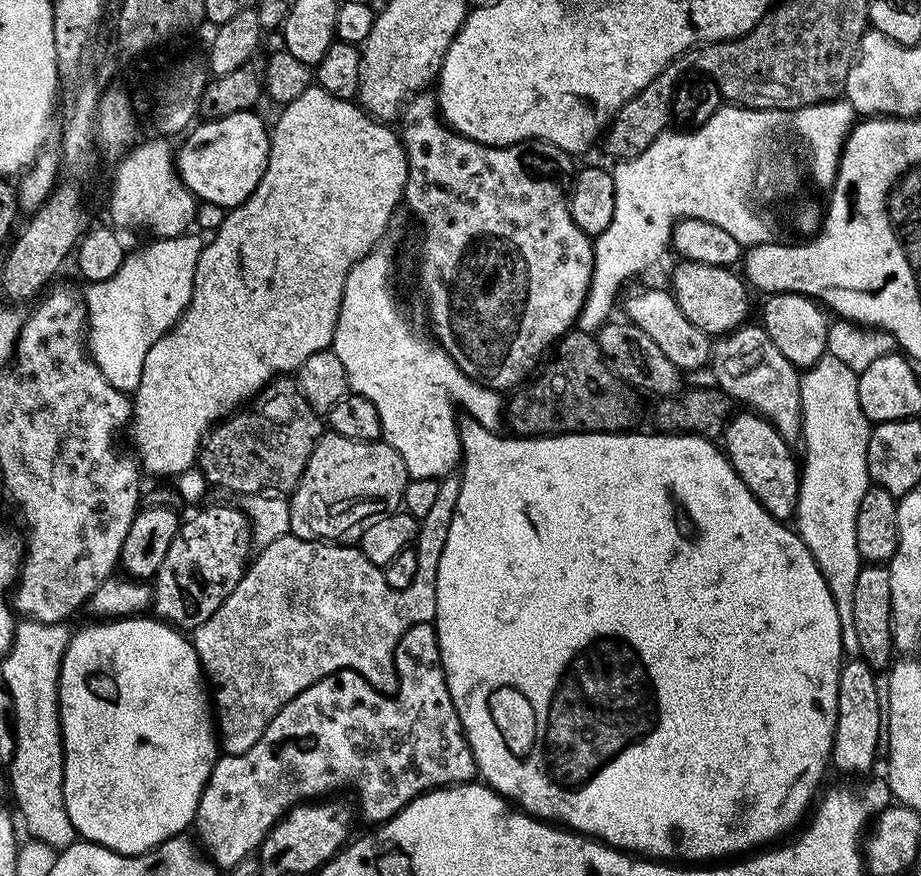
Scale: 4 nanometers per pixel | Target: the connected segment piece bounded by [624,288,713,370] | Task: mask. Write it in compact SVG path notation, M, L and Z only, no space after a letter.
M640 288L637 292L632 292L625 302L624 308L627 319L631 323L637 324L650 338L654 338L654 343L674 362L674 366L681 370L695 370L705 367L712 359L713 341L708 333L698 330L686 314L678 306L676 299L672 297L671 291L660 288Z

